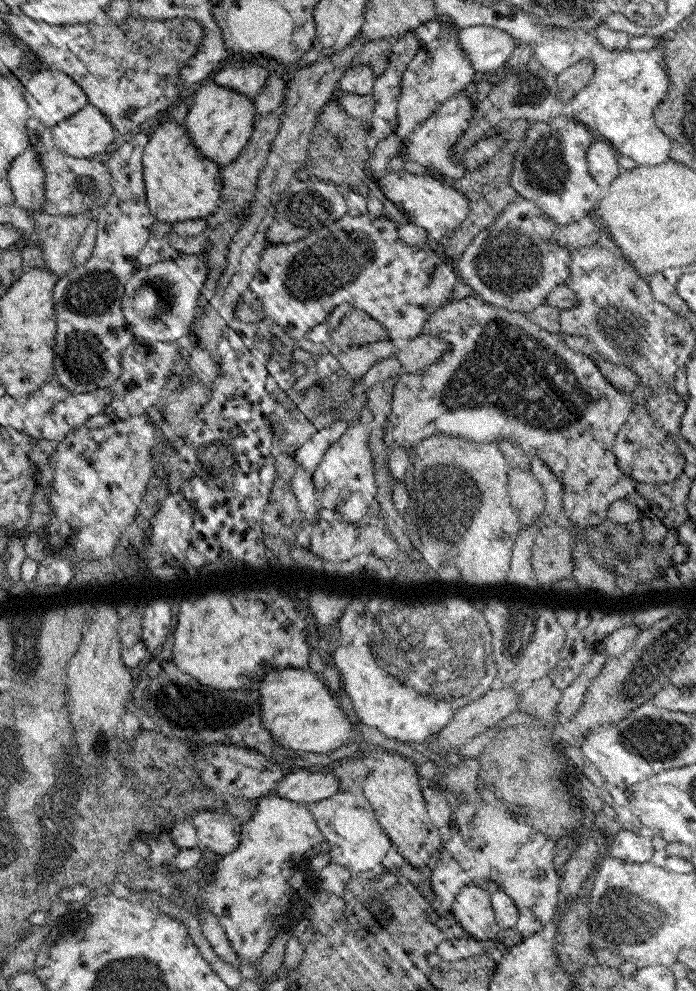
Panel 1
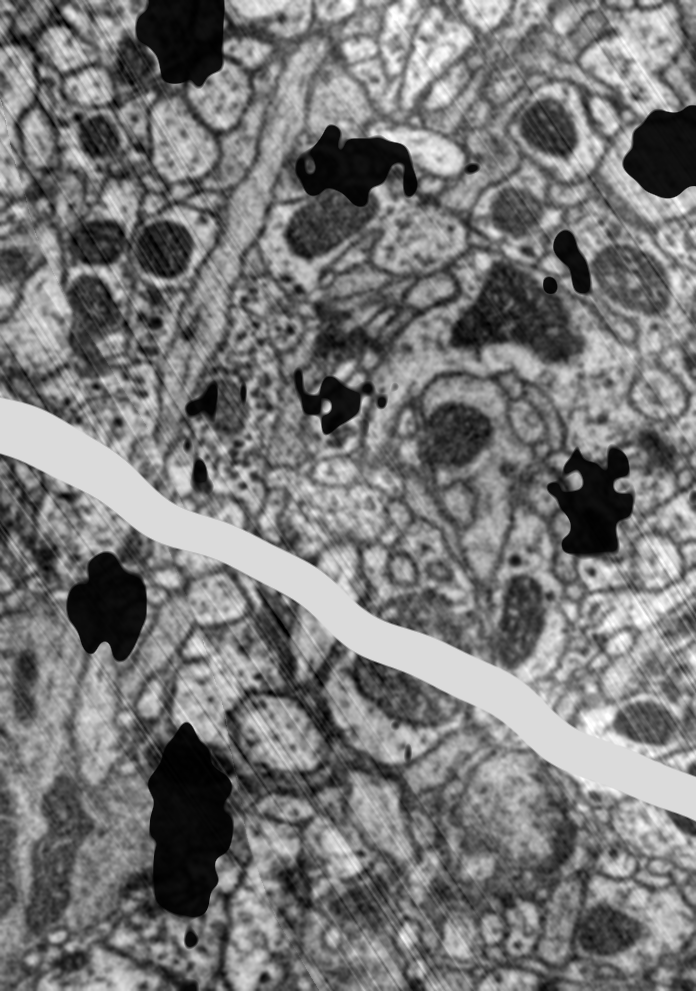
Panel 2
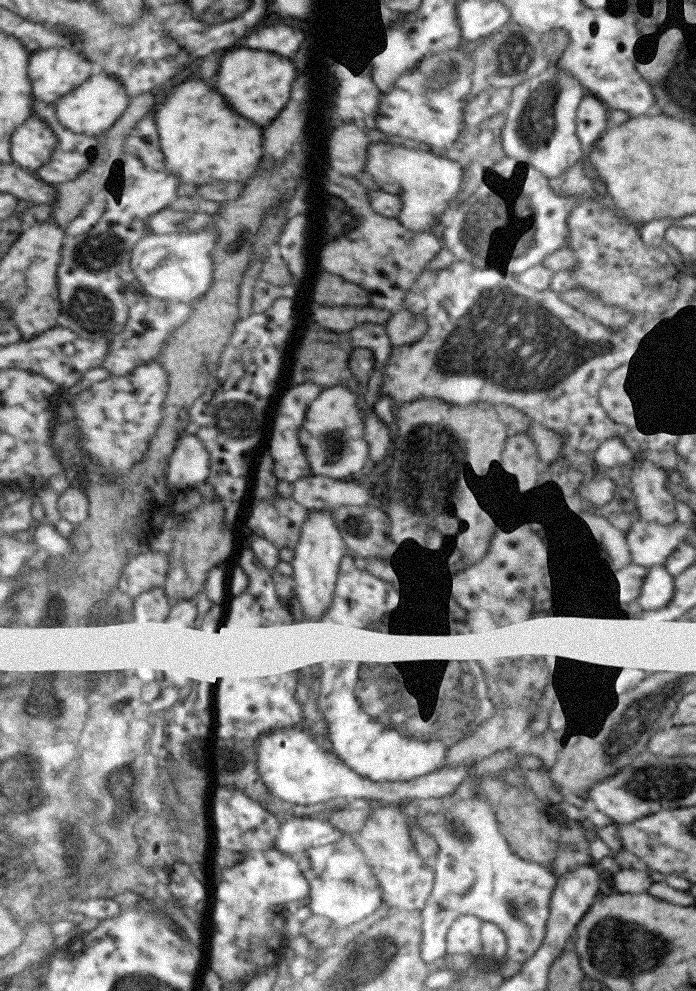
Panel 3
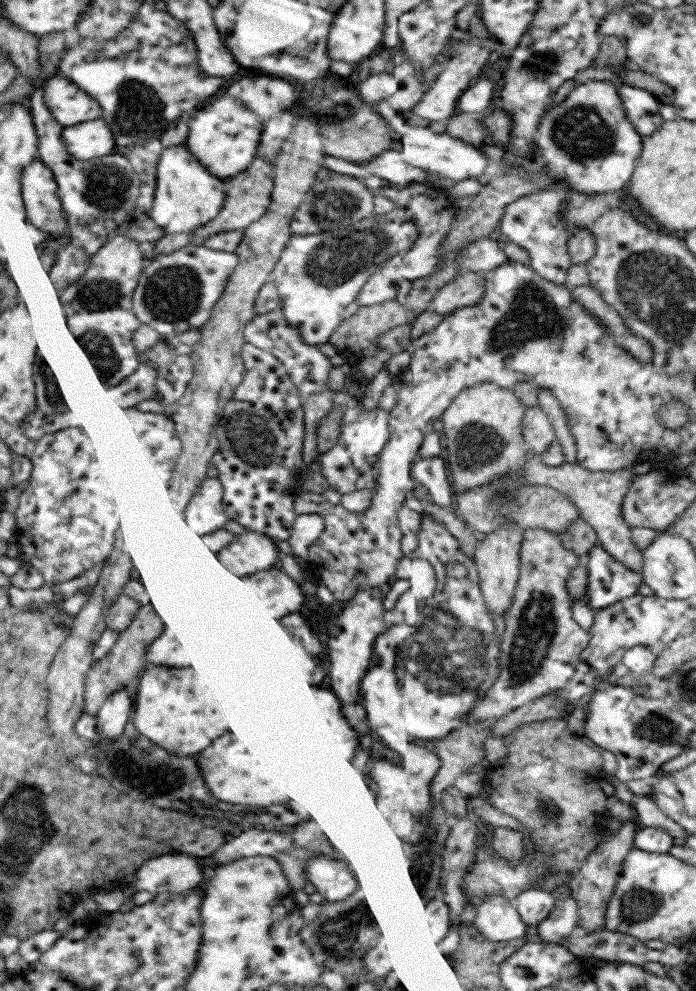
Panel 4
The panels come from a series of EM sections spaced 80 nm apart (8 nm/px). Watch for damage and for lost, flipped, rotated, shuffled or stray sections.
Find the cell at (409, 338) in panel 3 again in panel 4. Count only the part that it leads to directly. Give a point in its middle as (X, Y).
(468, 290)

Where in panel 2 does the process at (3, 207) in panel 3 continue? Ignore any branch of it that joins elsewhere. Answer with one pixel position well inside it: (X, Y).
(21, 213)

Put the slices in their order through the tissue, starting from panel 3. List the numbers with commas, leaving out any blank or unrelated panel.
3, 1, 2, 4

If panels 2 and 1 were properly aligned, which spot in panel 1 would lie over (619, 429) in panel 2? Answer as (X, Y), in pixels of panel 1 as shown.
(613, 493)

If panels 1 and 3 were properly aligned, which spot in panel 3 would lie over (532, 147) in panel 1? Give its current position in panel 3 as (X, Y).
(519, 114)

